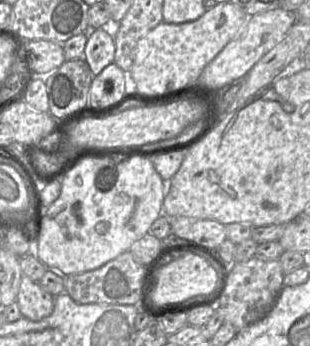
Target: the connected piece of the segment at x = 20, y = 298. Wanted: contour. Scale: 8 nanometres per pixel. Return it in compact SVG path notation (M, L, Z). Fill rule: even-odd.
M22 275L16 299L22 317L40 321L50 316L54 309L54 298L38 282Z

